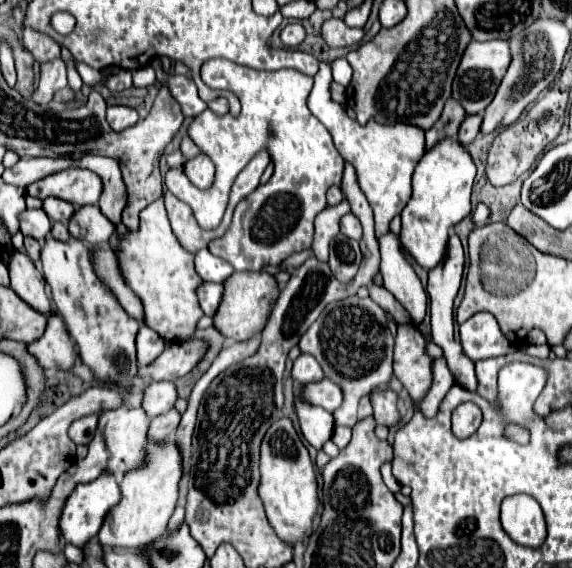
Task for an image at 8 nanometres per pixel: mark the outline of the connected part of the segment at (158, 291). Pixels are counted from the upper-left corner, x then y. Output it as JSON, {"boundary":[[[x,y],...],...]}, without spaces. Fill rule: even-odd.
{"boundary":[[[164,198],[154,200],[140,214],[140,228],[120,238],[122,250],[116,254],[126,284],[142,298],[146,326],[156,330],[164,340],[182,342],[194,334],[196,322],[204,316],[196,288],[202,284],[194,270],[194,254],[186,254],[170,230],[164,210]]]}

